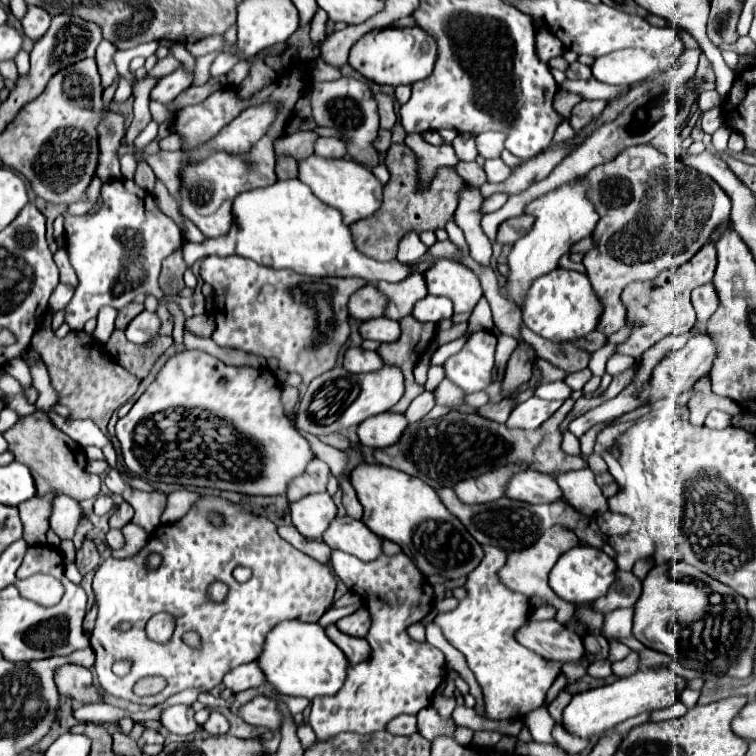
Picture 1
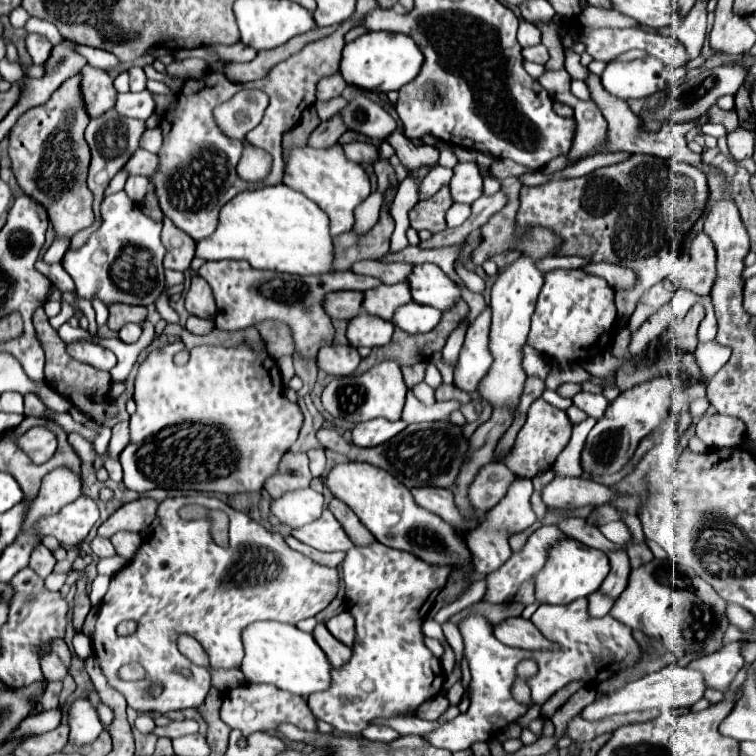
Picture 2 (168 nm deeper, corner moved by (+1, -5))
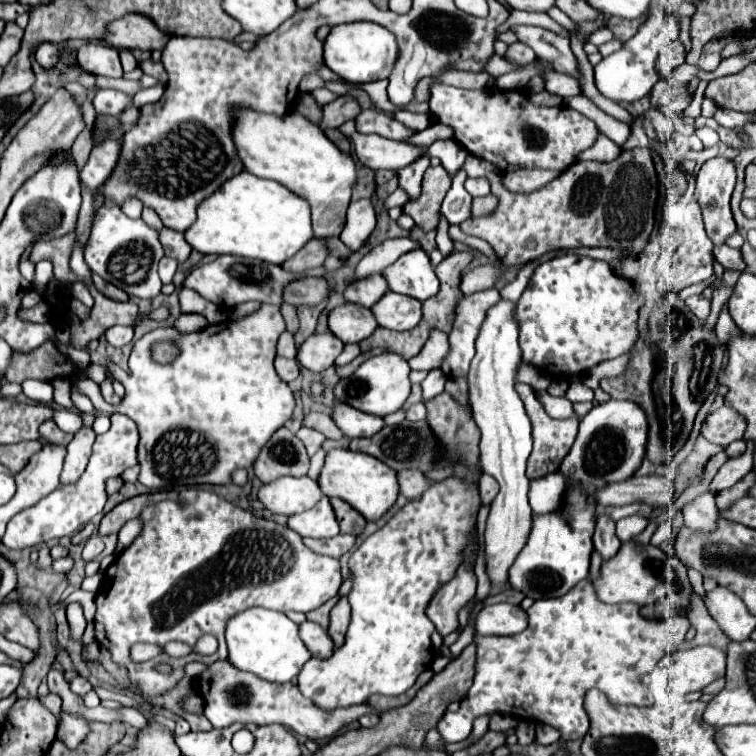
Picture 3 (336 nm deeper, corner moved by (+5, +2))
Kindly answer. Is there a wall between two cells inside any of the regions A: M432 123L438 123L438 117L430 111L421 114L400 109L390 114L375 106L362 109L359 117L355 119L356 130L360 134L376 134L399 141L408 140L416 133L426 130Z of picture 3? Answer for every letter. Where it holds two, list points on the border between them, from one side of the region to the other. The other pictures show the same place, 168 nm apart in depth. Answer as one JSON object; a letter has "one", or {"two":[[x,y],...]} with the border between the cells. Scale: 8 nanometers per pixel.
{"A":{"two":[[391,114],[404,123],[416,132]]}}

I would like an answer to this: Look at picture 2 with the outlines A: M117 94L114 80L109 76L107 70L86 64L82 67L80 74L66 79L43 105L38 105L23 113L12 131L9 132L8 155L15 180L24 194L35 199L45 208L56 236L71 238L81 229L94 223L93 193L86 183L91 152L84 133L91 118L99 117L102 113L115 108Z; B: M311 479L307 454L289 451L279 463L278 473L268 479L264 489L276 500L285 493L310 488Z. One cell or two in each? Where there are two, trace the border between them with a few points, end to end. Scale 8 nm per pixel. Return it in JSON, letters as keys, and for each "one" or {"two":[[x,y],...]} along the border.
{"A":{"two":[[80,73],[82,97],[85,102],[86,111],[91,117]]},"B":"one"}

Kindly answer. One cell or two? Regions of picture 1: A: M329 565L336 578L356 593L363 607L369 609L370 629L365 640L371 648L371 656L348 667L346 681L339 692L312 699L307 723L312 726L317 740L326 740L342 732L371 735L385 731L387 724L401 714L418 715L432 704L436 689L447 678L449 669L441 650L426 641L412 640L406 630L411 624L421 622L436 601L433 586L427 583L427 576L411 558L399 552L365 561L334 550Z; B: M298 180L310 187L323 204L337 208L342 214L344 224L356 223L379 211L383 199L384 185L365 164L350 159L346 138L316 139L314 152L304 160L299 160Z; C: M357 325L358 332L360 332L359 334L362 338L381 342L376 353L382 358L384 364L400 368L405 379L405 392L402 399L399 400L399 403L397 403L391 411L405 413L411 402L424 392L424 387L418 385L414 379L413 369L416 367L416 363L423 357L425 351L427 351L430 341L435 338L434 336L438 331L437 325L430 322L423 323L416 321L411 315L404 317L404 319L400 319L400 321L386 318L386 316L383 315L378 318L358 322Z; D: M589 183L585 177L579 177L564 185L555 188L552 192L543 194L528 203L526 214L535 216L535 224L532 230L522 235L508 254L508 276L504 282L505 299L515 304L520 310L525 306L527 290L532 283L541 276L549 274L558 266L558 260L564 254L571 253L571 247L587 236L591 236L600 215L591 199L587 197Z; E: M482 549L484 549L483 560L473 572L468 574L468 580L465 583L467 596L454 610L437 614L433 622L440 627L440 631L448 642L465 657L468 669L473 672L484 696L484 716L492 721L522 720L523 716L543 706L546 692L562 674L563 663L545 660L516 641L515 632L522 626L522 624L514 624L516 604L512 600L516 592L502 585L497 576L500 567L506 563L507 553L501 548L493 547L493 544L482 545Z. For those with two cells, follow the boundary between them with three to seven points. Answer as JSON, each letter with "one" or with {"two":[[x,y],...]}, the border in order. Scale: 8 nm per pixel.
{"A":"one","B":{"two":[[313,152],[325,157],[348,157]]},"C":{"two":[[399,321],[399,336],[393,341],[381,343]]},"D":"one","E":"one"}

